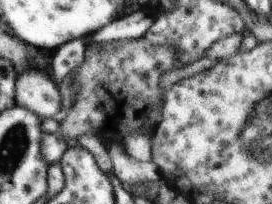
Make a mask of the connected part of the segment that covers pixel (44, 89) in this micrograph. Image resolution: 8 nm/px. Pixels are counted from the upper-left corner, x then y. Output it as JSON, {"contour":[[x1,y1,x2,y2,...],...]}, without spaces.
{"contour":[[37,68,23,70,16,82,16,104,27,108,29,112,36,113,41,119,51,119,53,114,60,110,60,96,58,88,50,76,43,76]]}

